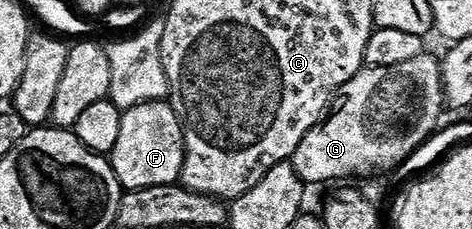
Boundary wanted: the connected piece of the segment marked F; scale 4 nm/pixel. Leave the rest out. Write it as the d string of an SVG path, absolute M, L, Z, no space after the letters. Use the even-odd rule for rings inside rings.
M167 100L147 101L133 109L123 110L122 131L118 135L118 143L110 154L112 169L125 190L142 187L158 187L174 185L180 181L180 173L184 169L184 122L181 114L168 106Z

